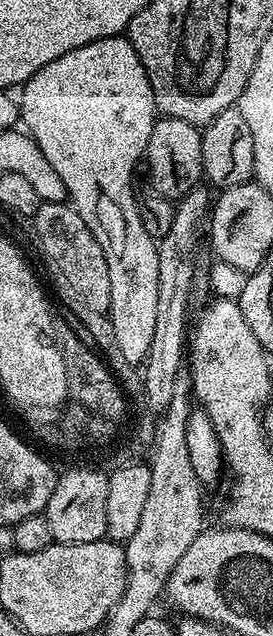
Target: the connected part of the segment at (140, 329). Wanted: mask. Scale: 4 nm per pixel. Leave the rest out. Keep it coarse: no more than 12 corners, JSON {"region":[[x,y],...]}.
{"region":[[125,36],[40,67],[21,124],[108,259],[112,342],[150,356],[158,241],[130,186],[156,120]]}

